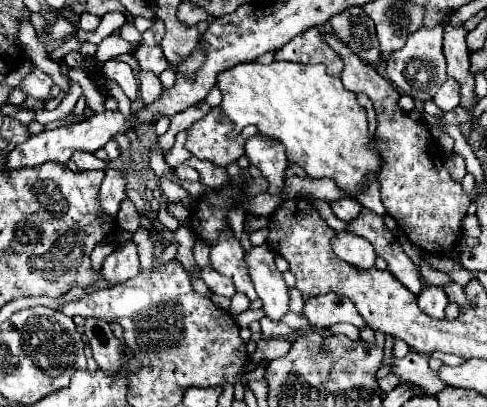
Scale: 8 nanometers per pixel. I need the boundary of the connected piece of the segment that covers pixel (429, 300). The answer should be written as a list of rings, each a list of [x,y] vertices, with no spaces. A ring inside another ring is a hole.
[[[440,286],[424,288],[418,296],[418,306],[430,316],[430,318],[444,318],[444,308],[448,304],[448,296]]]

